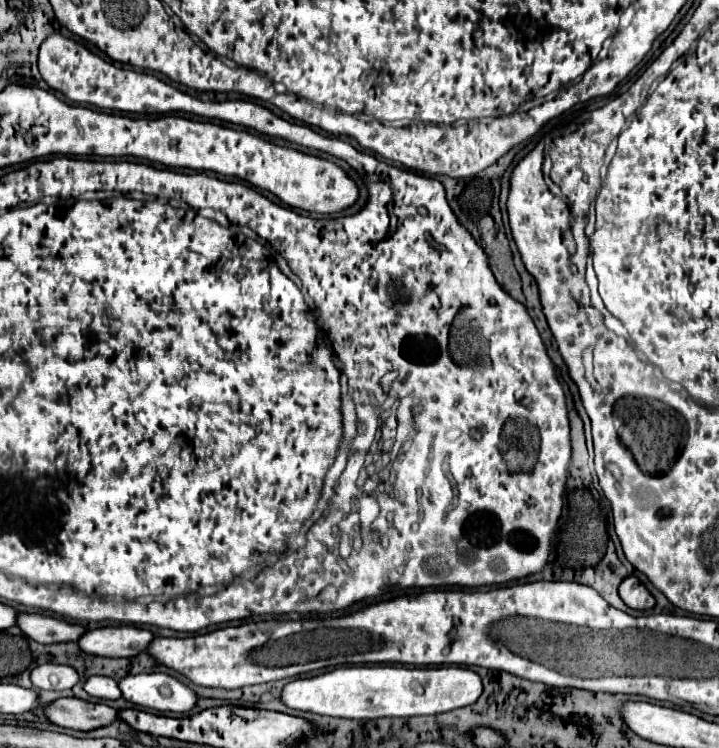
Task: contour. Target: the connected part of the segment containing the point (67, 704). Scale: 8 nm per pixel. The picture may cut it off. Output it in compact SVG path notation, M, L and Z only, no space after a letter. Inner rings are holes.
M56 699L54 703L44 707L44 715L50 723L64 729L92 731L116 721L116 709L104 703L88 703L84 699Z

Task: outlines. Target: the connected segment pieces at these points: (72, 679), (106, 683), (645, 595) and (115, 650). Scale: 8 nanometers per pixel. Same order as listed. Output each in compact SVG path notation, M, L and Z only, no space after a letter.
M44 663L32 669L30 679L36 689L64 691L64 689L72 689L78 683L78 673L74 673L74 669L68 665Z
M100 675L86 679L84 691L98 699L120 699L122 695L118 689L118 683L112 677L100 677Z
M630 575L622 581L620 585L620 597L622 601L630 607L630 609L638 609L638 611L646 611L654 607L654 597L650 595L650 591L638 581L638 577Z
M102 627L86 631L76 645L90 655L98 657L136 657L138 653L146 651L148 643L154 635L146 629L138 627Z

